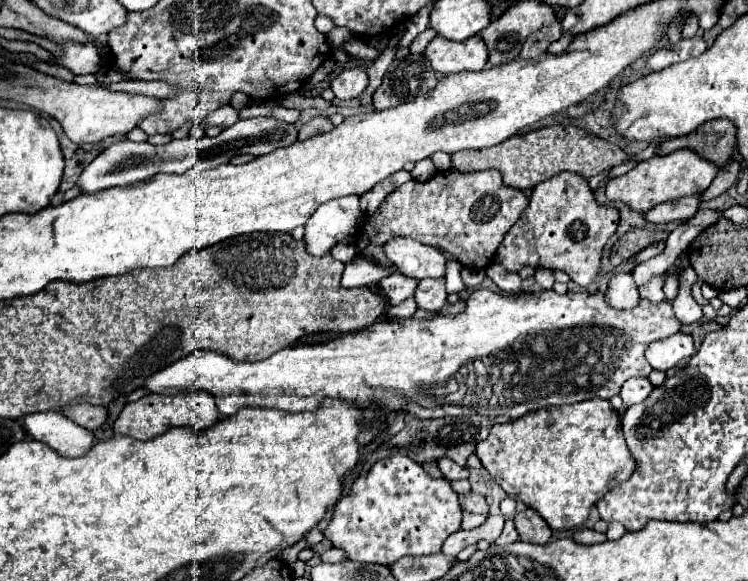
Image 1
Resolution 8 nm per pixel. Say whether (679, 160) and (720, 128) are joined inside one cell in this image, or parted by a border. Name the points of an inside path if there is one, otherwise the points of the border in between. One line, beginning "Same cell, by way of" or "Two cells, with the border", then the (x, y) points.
Two cells, with the border (657, 154), (669, 155), (680, 149), (693, 149), (696, 153), (699, 153), (702, 157), (709, 159), (721, 168)

